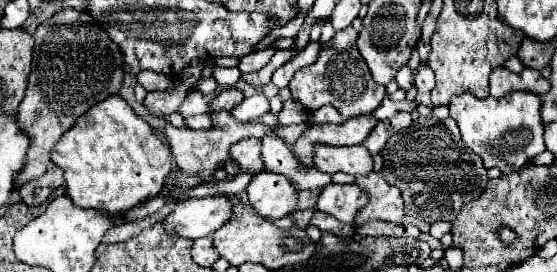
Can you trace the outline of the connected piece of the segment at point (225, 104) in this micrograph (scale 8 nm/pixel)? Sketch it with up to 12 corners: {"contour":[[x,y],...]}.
{"contour":[[225,88],[210,103],[209,111],[231,110],[241,104],[243,92]]}

